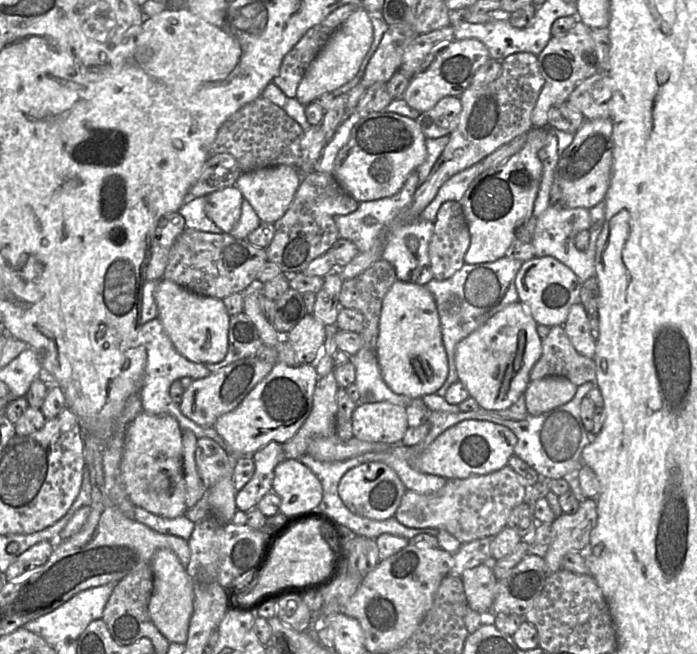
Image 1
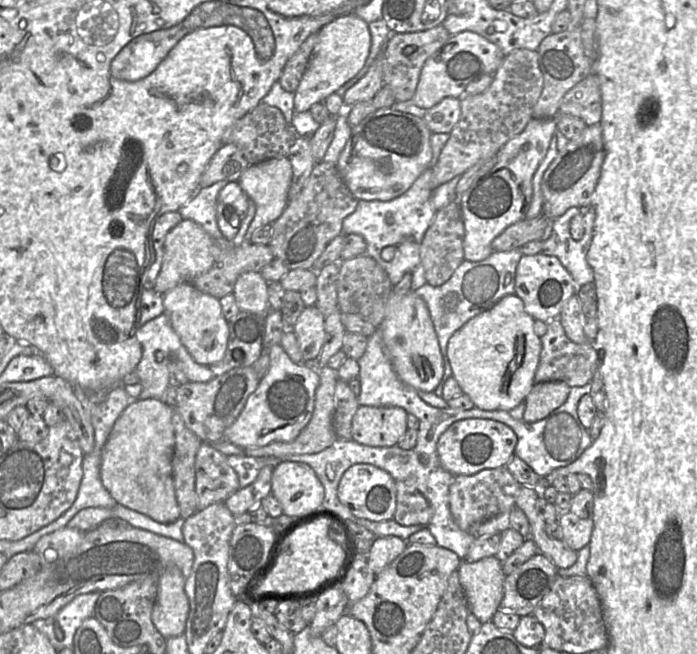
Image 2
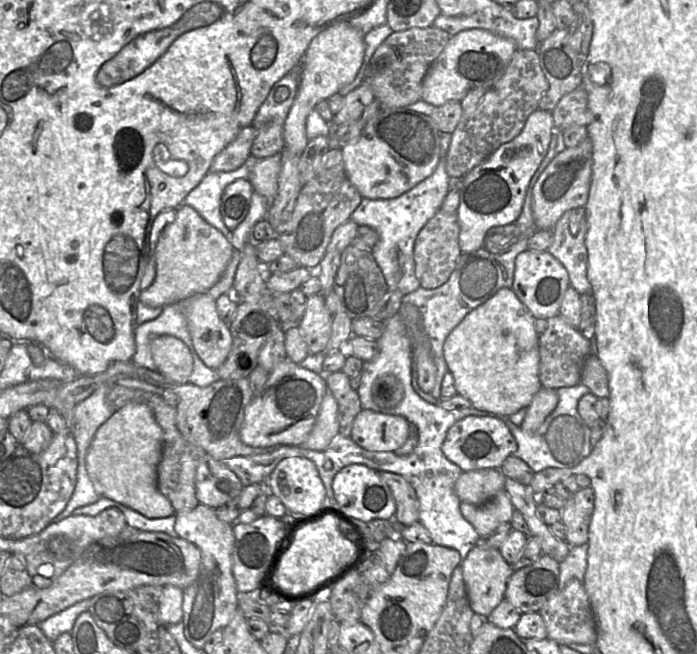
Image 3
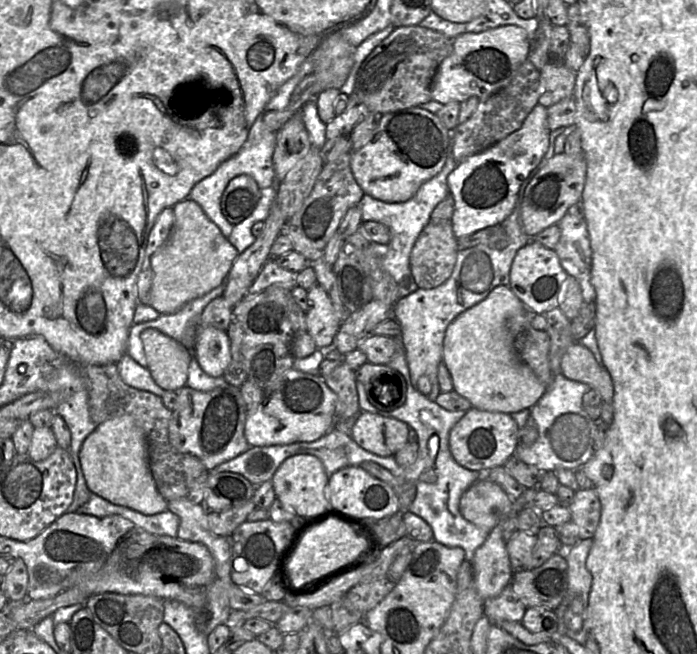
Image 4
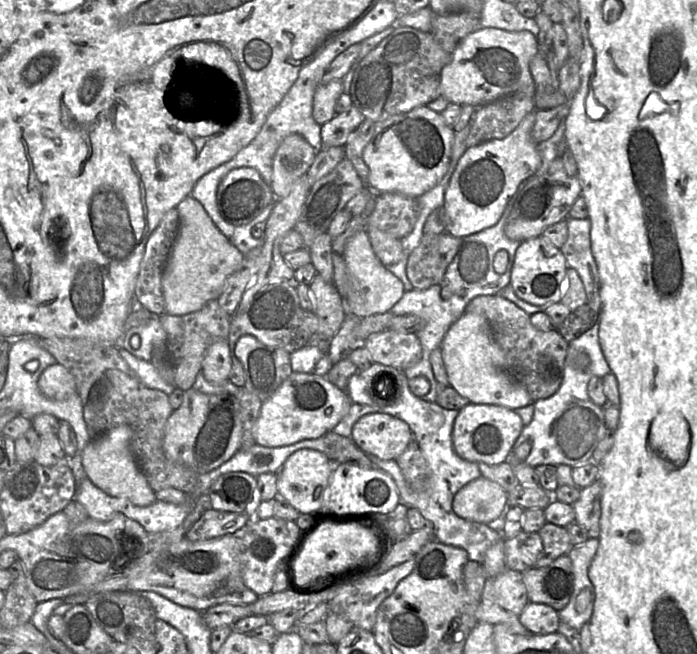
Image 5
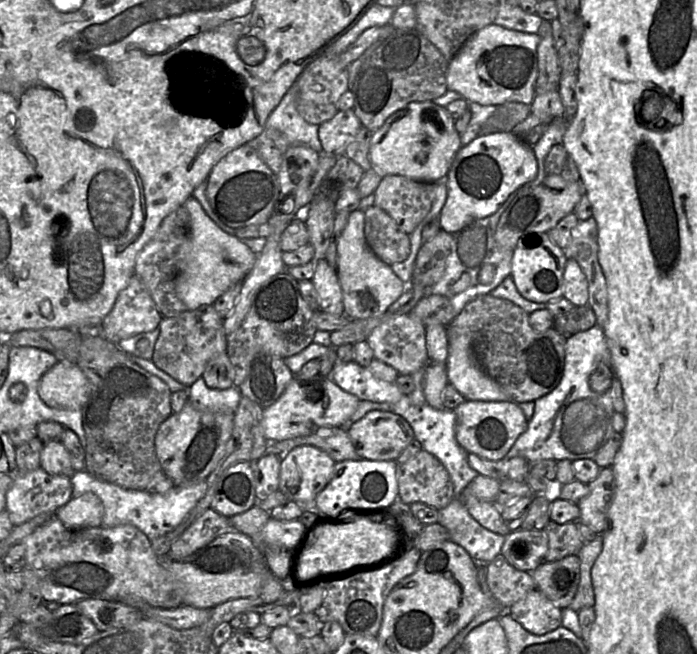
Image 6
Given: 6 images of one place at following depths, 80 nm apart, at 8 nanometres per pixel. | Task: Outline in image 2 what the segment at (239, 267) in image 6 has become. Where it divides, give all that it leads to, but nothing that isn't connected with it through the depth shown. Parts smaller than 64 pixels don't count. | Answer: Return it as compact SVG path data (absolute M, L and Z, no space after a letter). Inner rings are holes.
M183 219L169 231L164 242L164 256L160 272L156 278L154 289L160 295L182 283L191 283L197 276L207 272L218 260L220 248L215 240L197 223Z

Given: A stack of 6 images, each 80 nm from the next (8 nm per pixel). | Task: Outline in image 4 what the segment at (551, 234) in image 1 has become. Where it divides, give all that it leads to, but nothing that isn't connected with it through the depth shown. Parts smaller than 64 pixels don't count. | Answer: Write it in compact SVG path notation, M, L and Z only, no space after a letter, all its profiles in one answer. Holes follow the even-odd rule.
M568 212L557 223L561 236L554 248L561 266L579 283L586 302L595 302L596 292L591 283L592 250L585 218Z

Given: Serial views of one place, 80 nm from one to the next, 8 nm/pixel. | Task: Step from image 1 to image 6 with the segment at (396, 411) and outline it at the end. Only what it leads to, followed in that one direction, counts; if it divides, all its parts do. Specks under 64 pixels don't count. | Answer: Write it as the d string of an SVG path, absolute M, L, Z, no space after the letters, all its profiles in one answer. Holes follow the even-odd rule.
M383 410L369 411L346 432L359 457L373 461L396 461L414 438L403 417Z

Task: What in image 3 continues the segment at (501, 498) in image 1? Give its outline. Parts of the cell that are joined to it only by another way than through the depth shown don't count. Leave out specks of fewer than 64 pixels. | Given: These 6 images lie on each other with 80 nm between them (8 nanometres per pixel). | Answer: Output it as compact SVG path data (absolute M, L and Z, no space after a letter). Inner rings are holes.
M500 469L473 470L458 477L454 490L461 502L480 506L500 491L505 491L505 480L506 476ZM378 471L378 473L390 488L395 499L394 521L400 526L408 526L419 521L419 501L411 483L399 474L386 471Z

